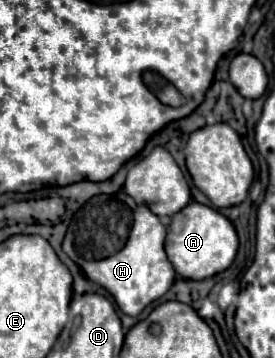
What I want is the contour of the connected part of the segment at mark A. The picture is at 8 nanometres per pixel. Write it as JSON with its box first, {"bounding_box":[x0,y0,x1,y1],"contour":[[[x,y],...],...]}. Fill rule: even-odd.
{"bounding_box":[165,202,237,280],"contour":[[[189,202],[183,210],[171,216],[171,224],[167,226],[165,252],[175,268],[175,272],[189,280],[205,280],[223,270],[227,270],[237,254],[237,234],[233,224],[215,208]]]}

